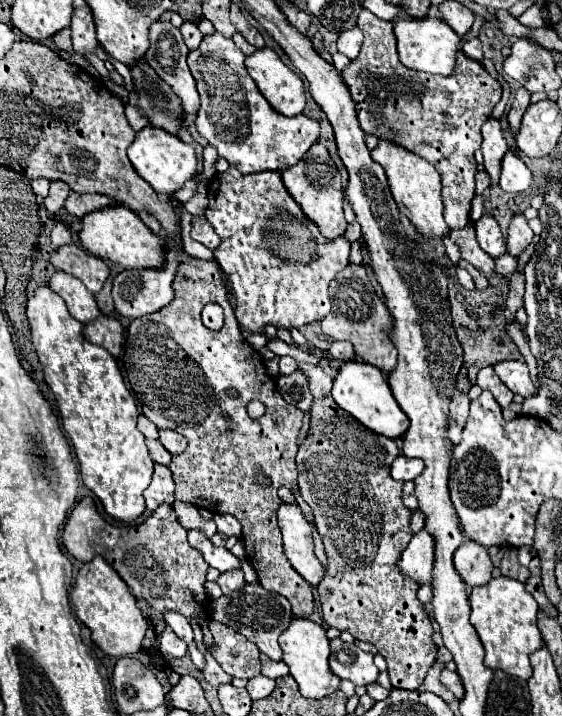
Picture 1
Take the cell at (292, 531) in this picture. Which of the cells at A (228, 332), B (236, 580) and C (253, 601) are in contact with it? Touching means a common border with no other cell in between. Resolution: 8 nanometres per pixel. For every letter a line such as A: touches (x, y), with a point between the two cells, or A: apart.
A: touches (283, 549)
B: apart
C: apart

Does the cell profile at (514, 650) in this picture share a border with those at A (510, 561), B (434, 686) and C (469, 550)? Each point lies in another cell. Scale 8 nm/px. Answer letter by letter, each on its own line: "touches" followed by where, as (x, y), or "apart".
A: touches (513, 578)
B: apart
C: touches (483, 584)

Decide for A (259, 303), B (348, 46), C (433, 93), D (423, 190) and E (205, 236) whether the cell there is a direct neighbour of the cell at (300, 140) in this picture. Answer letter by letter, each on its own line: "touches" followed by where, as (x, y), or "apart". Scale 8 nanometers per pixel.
A: touches (253, 173)
B: apart
C: apart
D: apart
E: apart

